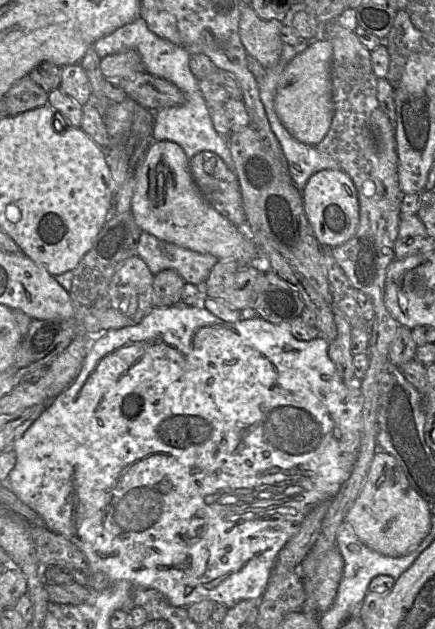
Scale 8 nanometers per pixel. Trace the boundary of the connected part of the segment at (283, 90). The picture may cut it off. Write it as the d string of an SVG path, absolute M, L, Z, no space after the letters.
M328 39L316 40L285 65L274 95L275 113L297 140L316 145L327 135L334 116L332 101L331 60L333 47Z

